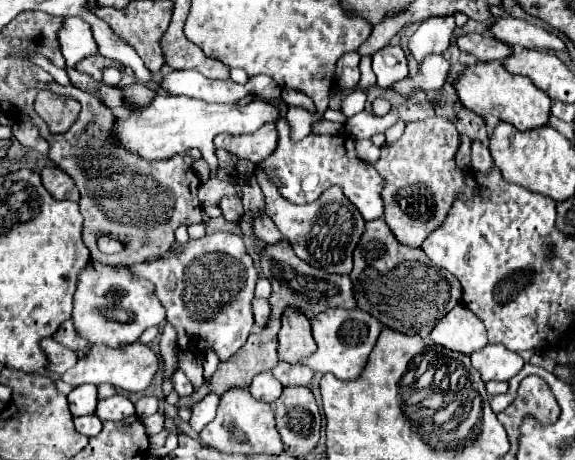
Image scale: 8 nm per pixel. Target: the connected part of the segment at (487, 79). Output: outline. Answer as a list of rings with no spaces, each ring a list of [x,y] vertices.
[[[499,60],[477,62],[475,66],[467,66],[465,72],[459,76],[455,90],[457,90],[457,96],[463,102],[463,106],[483,118],[495,116],[503,122],[513,124],[521,132],[533,130],[539,126],[549,126],[551,98],[547,98],[547,94],[543,90],[539,90],[535,84],[531,84],[529,78],[515,76],[515,74],[509,74],[507,70],[503,70],[503,64]]]

